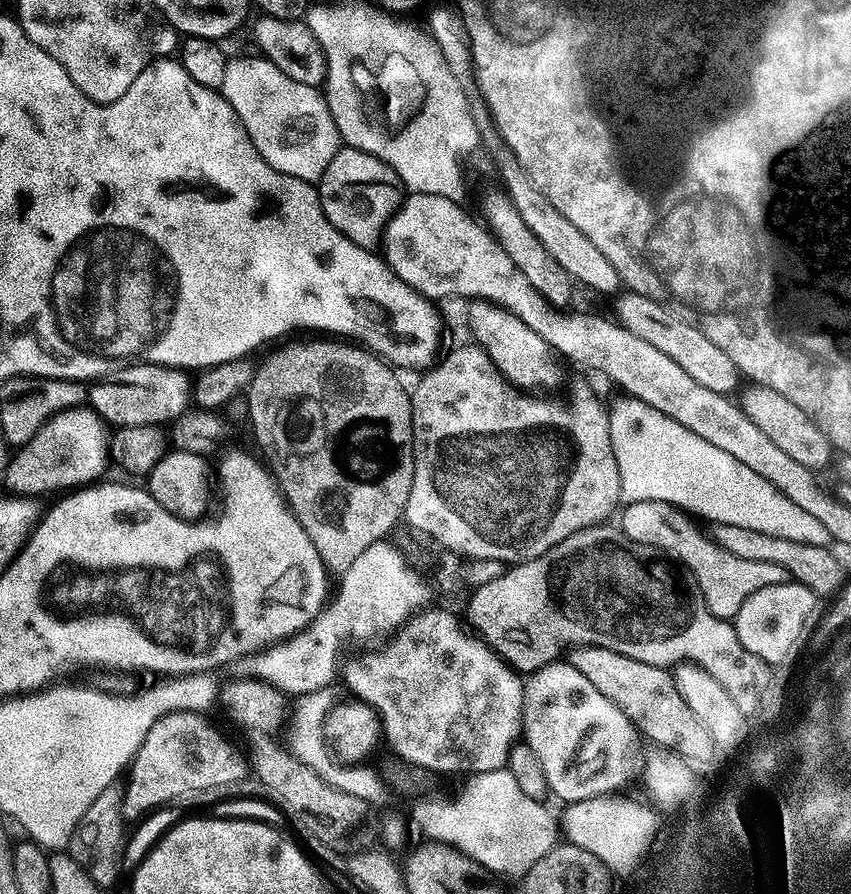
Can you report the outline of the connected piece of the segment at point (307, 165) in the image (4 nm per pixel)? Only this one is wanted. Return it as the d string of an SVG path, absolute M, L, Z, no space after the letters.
M259 54L229 59L226 78L218 91L238 114L240 124L246 126L258 154L290 178L320 181L330 158L342 147L340 131L334 126L323 91L306 86L306 82L294 82L290 74L282 74L274 62Z

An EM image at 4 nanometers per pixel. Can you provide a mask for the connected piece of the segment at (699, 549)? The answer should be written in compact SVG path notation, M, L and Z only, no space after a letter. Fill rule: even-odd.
M633 500L625 503L619 509L619 516L618 527L626 534L626 538L630 538L634 542L642 542L651 548L657 548L669 560L675 560L677 564L683 566L688 575L696 580L696 585L699 586L700 593L704 595L708 609L723 620L731 621L738 614L738 610L742 610L742 602L746 602L746 598L750 598L750 594L758 594L758 590L766 590L766 586L789 583L789 574L786 570L782 570L782 566L774 566L774 562L746 562L746 558L737 558L734 554L729 554L727 550L722 550L722 546L718 546L711 540L709 535L704 533L703 536L691 524L693 521L683 511L666 502Z

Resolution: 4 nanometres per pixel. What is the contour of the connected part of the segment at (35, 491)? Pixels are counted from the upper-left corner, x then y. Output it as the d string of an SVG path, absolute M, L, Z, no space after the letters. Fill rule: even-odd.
M81 406L70 411L59 412L49 420L31 443L21 447L20 452L9 459L2 480L9 493L27 497L41 498L47 492L63 493L65 490L83 488L99 481L104 467L109 467L108 442L109 425L93 412L91 407Z

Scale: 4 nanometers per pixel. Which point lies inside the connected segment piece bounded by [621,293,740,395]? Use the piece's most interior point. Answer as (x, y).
(706, 363)

